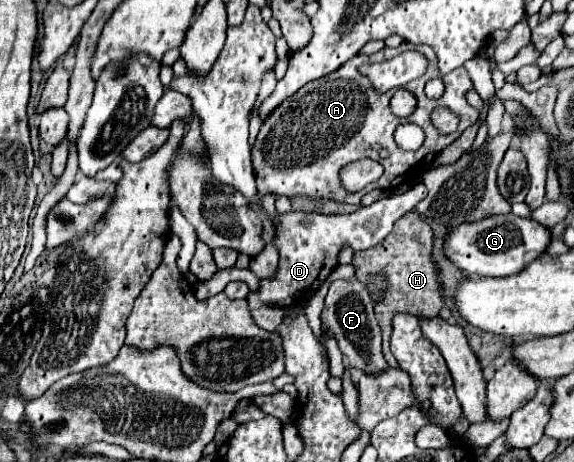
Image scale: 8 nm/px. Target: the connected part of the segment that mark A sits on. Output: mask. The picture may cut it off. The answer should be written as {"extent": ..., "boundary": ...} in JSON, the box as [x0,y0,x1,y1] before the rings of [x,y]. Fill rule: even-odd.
{"extent":[253,41,479,203],"boundary":[[[403,41],[397,49],[381,49],[373,55],[355,55],[353,59],[349,59],[343,67],[339,67],[339,71],[333,71],[331,75],[325,75],[321,79],[315,79],[311,83],[307,83],[305,87],[301,87],[295,95],[291,95],[291,99],[285,99],[273,113],[271,119],[267,119],[267,123],[261,125],[261,131],[257,135],[255,147],[253,147],[253,167],[255,167],[255,177],[257,177],[257,189],[259,189],[259,197],[263,197],[265,193],[275,193],[275,195],[309,195],[309,197],[331,197],[335,201],[343,201],[343,203],[359,203],[361,197],[365,193],[369,193],[371,189],[393,189],[397,185],[409,183],[409,179],[417,179],[421,171],[425,171],[431,161],[453,141],[457,141],[461,137],[461,133],[473,125],[479,117],[479,111],[475,107],[471,107],[465,99],[467,91],[473,89],[473,81],[469,79],[469,73],[465,67],[459,67],[451,73],[447,73],[443,77],[445,83],[445,93],[441,99],[427,99],[427,95],[423,93],[425,83],[429,79],[439,77],[439,69],[437,69],[437,57],[435,51],[429,45],[413,45],[413,49],[421,51],[427,59],[429,59],[429,69],[421,79],[409,81],[405,85],[407,91],[413,91],[417,95],[417,111],[407,117],[407,123],[415,123],[425,131],[425,143],[421,145],[421,149],[417,151],[403,151],[395,145],[393,141],[393,131],[399,123],[405,123],[405,119],[397,119],[391,109],[389,109],[389,99],[395,93],[393,89],[387,93],[377,93],[369,79],[365,75],[361,75],[359,67],[373,63],[373,61],[387,61],[393,59],[397,53],[401,53],[403,49],[411,49],[409,41]],[[437,105],[445,105],[451,107],[461,123],[459,129],[451,135],[439,135],[437,129],[431,123],[431,109]],[[363,157],[371,157],[375,161],[379,161],[385,167],[385,173],[381,175],[381,179],[377,179],[375,183],[371,183],[369,187],[349,193],[345,191],[339,173],[341,169],[357,159]]]}

